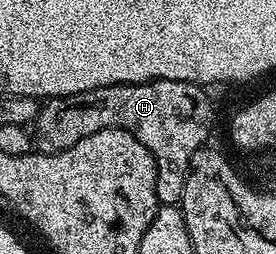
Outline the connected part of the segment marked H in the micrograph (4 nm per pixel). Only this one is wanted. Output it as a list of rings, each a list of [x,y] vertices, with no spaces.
[[[154,79],[152,83],[126,83],[125,85],[109,85],[101,89],[93,89],[85,93],[77,93],[76,95],[66,95],[60,99],[46,100],[40,106],[39,115],[35,118],[33,124],[33,147],[40,155],[56,155],[65,149],[69,149],[73,145],[77,145],[77,141],[85,141],[85,137],[93,137],[93,133],[101,133],[101,129],[125,129],[129,133],[133,133],[133,137],[137,137],[137,141],[141,141],[141,145],[145,145],[145,149],[149,149],[149,153],[153,153],[155,162],[159,164],[157,169],[157,197],[160,204],[163,205],[179,205],[182,204],[183,194],[185,193],[185,181],[187,180],[187,170],[191,164],[193,153],[197,153],[208,142],[207,139],[211,135],[211,122],[215,119],[215,111],[211,108],[211,103],[207,100],[207,95],[202,86],[198,83],[186,83],[185,81],[169,81],[168,79]]]

